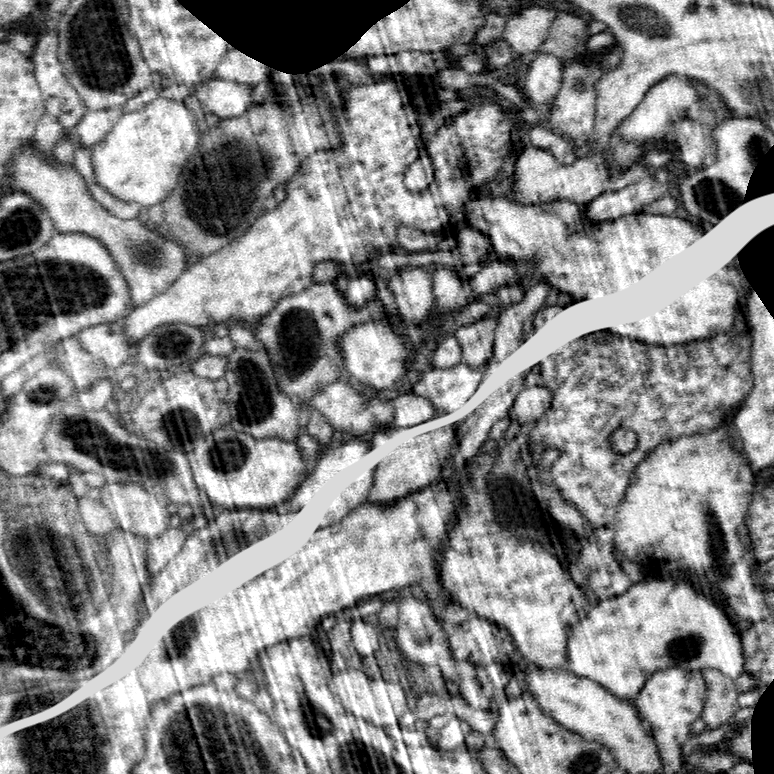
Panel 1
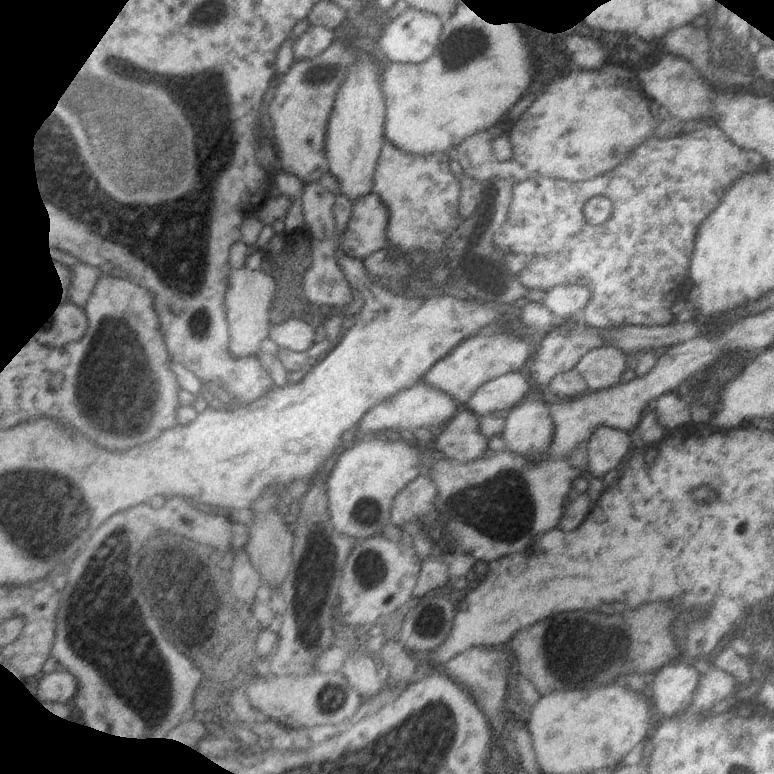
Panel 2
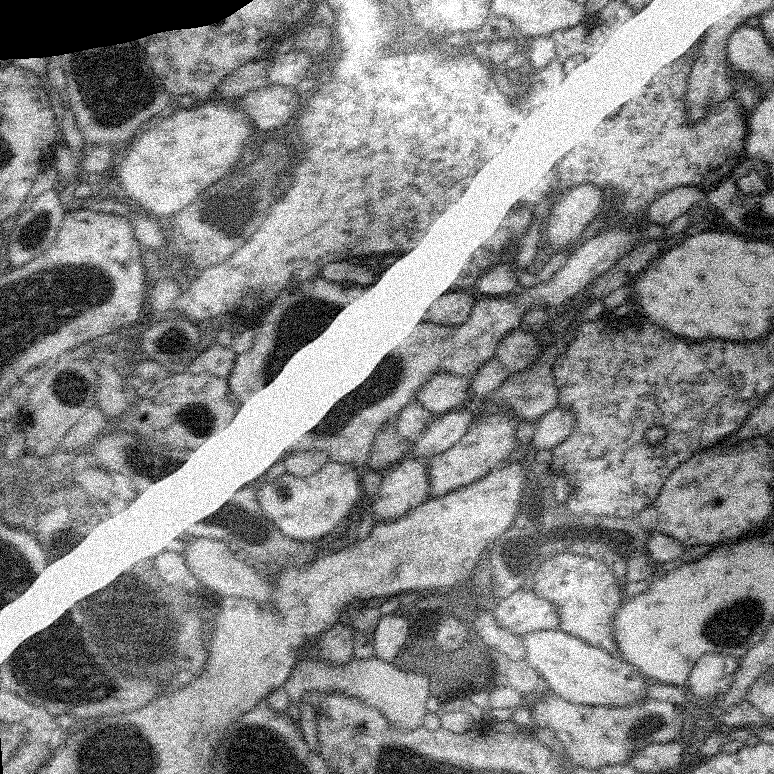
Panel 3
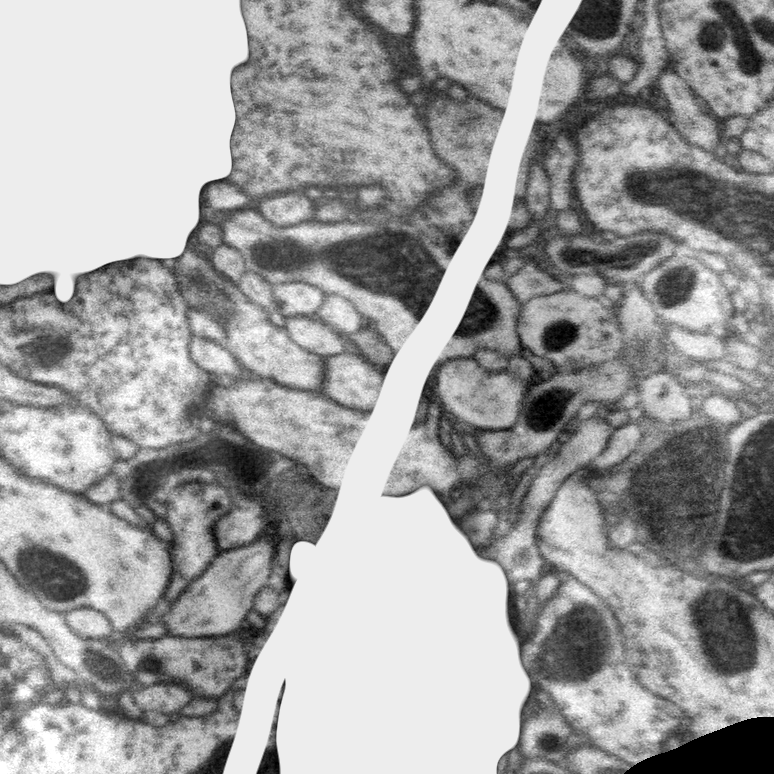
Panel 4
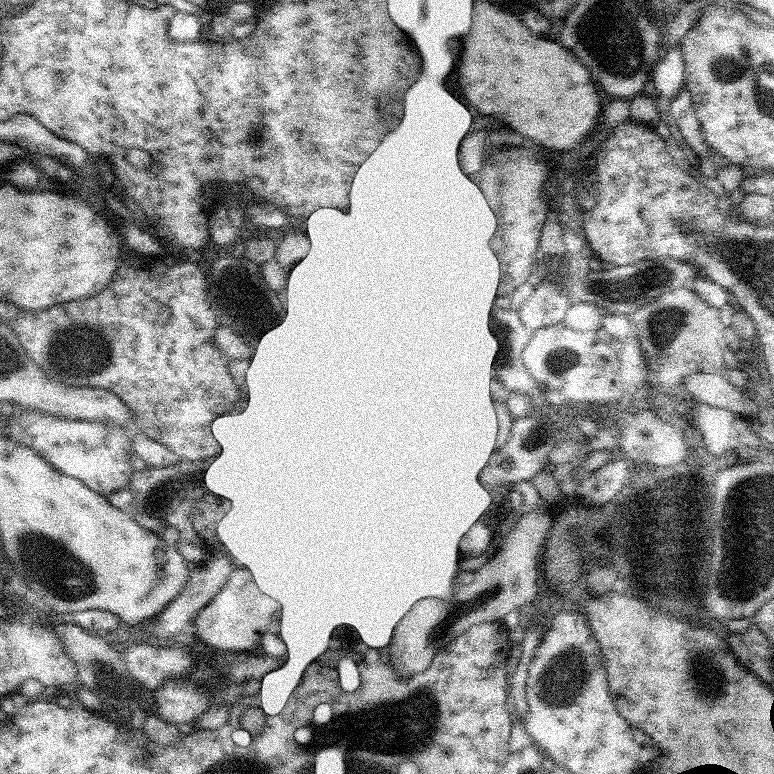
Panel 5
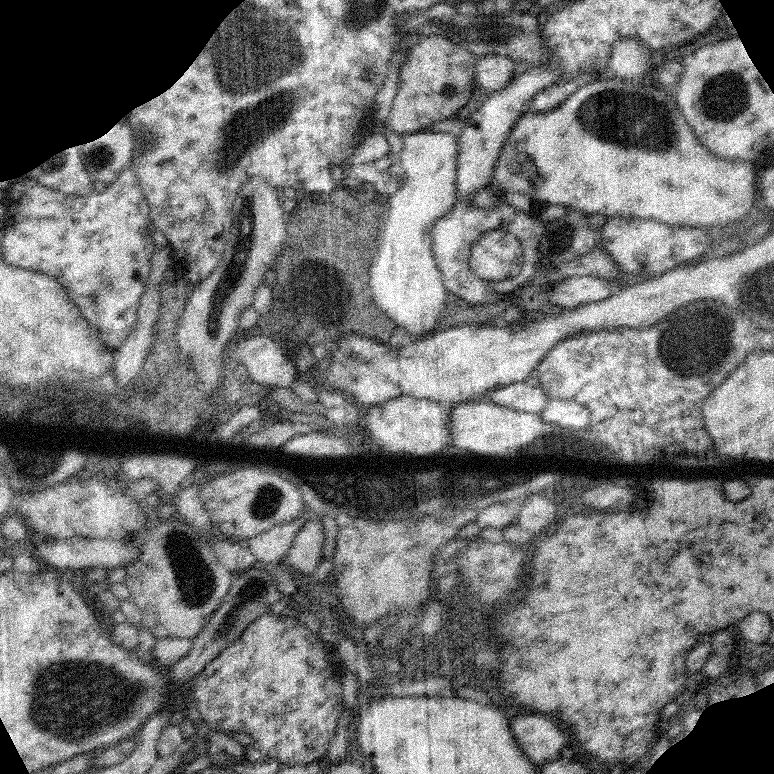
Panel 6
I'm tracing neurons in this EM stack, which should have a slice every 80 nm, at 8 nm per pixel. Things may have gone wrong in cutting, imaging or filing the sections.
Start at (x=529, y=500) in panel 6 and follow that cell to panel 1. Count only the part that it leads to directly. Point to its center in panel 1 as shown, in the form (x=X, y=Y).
(x=411, y=288)

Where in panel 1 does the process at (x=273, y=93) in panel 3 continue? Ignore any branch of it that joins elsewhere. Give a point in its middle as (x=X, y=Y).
(x=225, y=99)

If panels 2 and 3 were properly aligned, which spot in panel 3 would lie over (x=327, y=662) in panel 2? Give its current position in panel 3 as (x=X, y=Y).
(x=98, y=411)

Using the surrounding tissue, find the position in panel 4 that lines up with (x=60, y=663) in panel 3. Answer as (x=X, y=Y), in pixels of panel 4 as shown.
(x=752, y=514)

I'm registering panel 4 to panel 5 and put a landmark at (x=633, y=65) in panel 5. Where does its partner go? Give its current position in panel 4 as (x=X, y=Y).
(x=613, y=32)

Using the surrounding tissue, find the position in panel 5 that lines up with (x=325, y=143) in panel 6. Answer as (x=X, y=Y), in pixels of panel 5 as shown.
(x=327, y=681)

